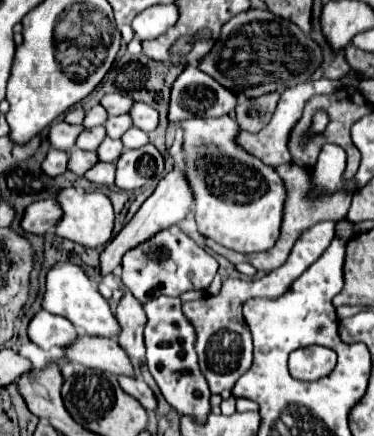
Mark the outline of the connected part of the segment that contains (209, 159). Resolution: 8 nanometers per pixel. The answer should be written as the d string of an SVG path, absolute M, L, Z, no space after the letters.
M229 115L217 119L189 119L181 123L183 127L183 163L185 163L185 177L189 181L193 193L193 213L203 237L213 239L215 243L233 249L237 253L259 253L271 249L279 237L281 227L281 213L285 201L285 187L275 173L273 167L263 165L255 155L247 153L237 143L239 125Z

